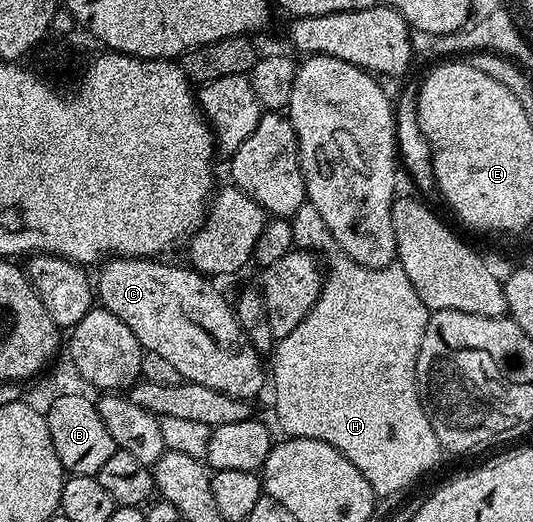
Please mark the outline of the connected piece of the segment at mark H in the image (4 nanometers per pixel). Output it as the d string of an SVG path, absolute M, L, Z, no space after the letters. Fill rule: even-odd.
M303 202L297 208L291 217L291 227L296 247L319 256L327 254L327 262L325 258L323 287L311 311L289 336L276 341L270 355L269 378L275 381L275 418L286 437L312 438L337 448L369 480L376 496L395 494L413 485L426 470L433 469L441 455L437 432L429 424L415 385L415 361L421 336L425 336L427 305L417 296L413 284L409 284L409 276L405 276L398 264L365 268L344 254L311 202Z

